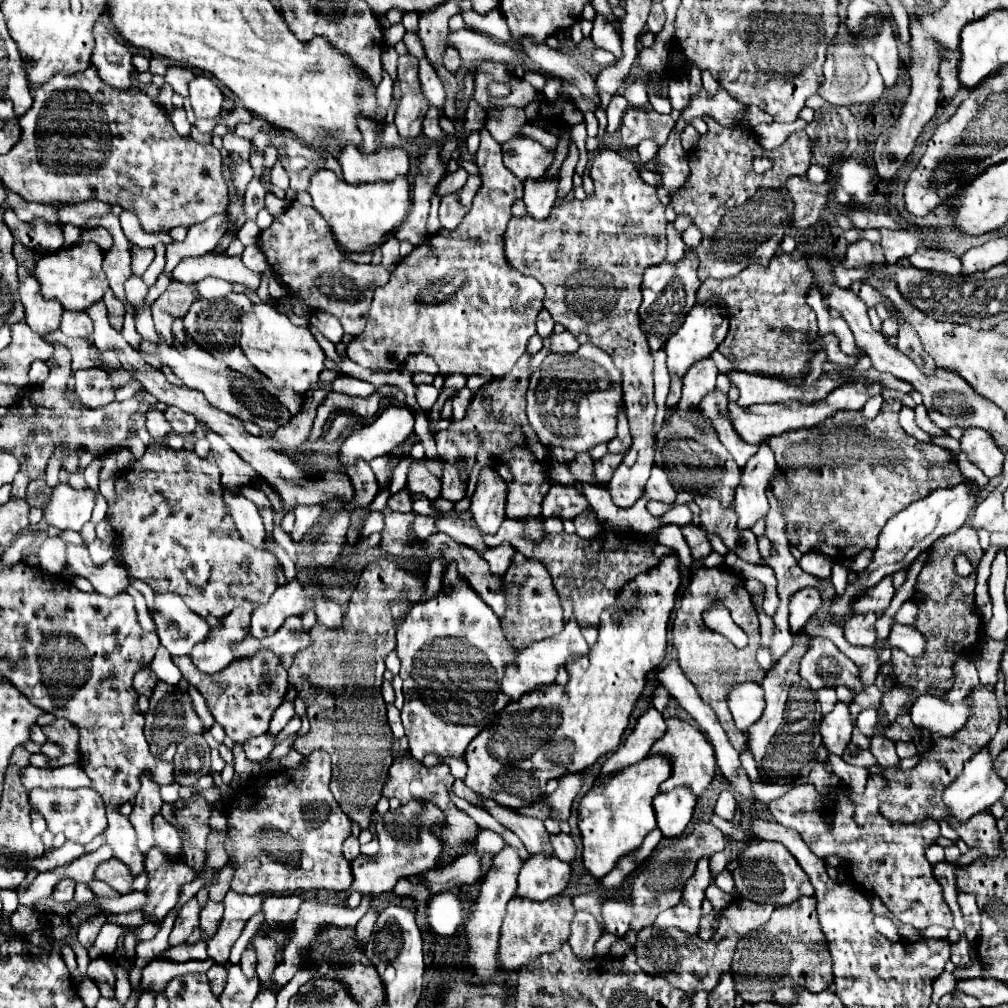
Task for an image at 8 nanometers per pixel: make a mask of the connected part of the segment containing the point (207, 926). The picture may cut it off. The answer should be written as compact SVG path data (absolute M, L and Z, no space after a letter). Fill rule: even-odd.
M207 902L207 906L201 910L201 930L211 938L217 932L217 926L221 922L223 916L223 904L215 904L215 902Z

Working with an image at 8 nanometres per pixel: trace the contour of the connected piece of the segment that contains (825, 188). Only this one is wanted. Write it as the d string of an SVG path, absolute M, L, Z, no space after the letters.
M793 176L785 184L787 192L793 198L793 226L795 228L809 228L819 220L823 206L827 204L829 196L829 182L811 184L807 178Z

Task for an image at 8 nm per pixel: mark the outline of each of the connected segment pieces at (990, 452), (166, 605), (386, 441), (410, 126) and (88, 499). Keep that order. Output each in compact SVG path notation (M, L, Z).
M967 428L961 436L961 450L967 454L967 460L975 464L987 478L995 478L1003 468L1003 454L995 444L991 444L991 436L981 428Z
M173 592L155 594L153 620L157 624L157 636L171 656L189 654L195 644L205 642L211 634L211 626L191 612Z
M391 404L383 410L375 422L365 428L355 430L341 446L339 464L355 464L357 458L373 460L377 456L387 456L395 446L405 442L413 434L415 412L409 406Z
M411 54L399 58L399 82L401 82L401 100L395 110L395 126L401 138L417 138L421 134L421 122L429 110L427 100L419 88L417 78L419 60Z
M57 484L49 504L43 510L43 520L47 526L57 530L79 532L85 522L89 522L95 506L95 494L91 488L73 490L67 484Z

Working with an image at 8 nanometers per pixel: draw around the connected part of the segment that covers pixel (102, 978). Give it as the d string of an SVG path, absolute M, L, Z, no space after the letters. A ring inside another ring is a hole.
M95 958L91 960L89 968L87 968L87 976L95 982L95 984L101 984L101 982L107 982L107 984L115 984L115 964L105 960L105 958Z

